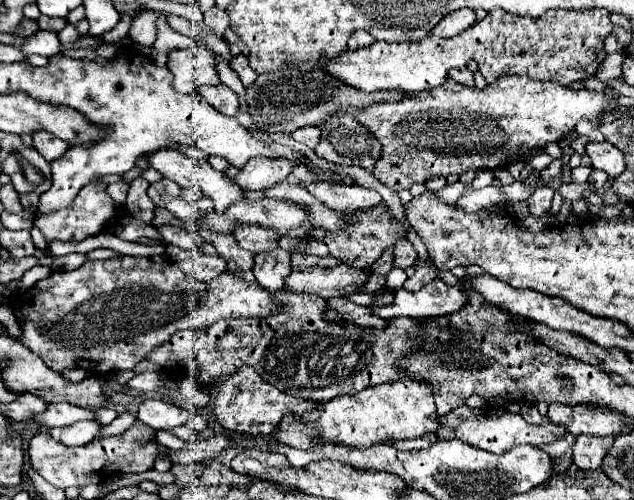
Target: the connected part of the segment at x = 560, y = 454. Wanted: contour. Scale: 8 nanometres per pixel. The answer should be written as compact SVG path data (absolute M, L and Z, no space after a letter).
M566 433L564 437L556 439L554 443L544 445L542 449L554 459L554 463L558 465L558 467L556 467L558 471L566 471L566 469L572 465L572 453L574 453L572 447L574 447L574 435Z

